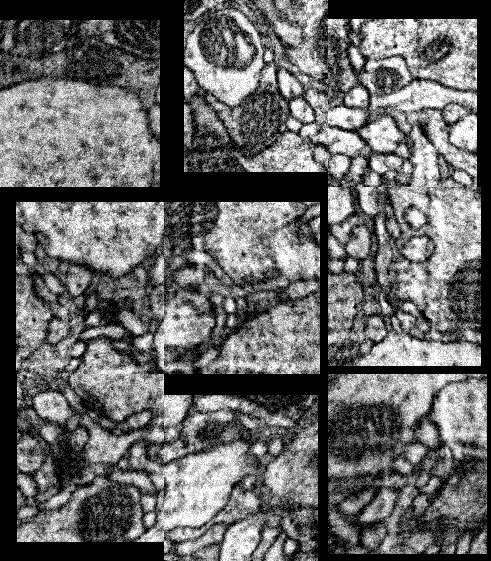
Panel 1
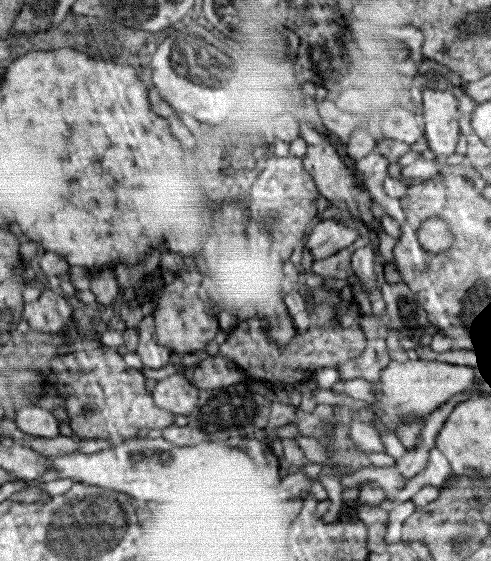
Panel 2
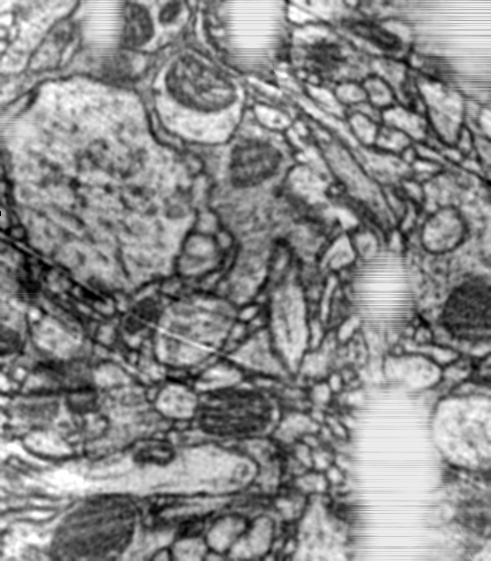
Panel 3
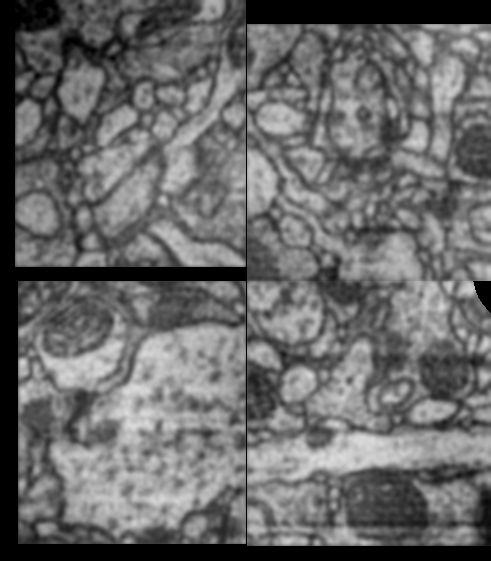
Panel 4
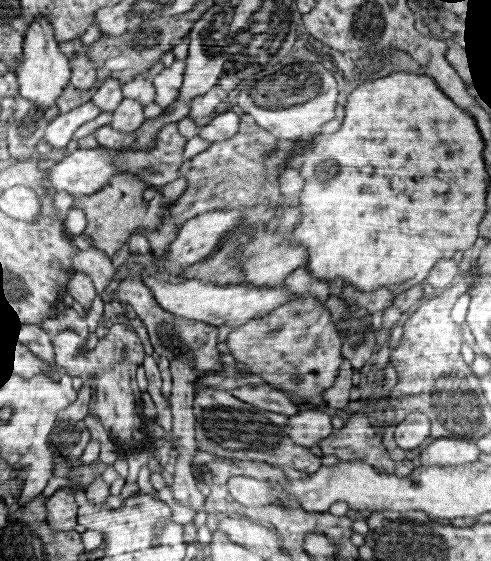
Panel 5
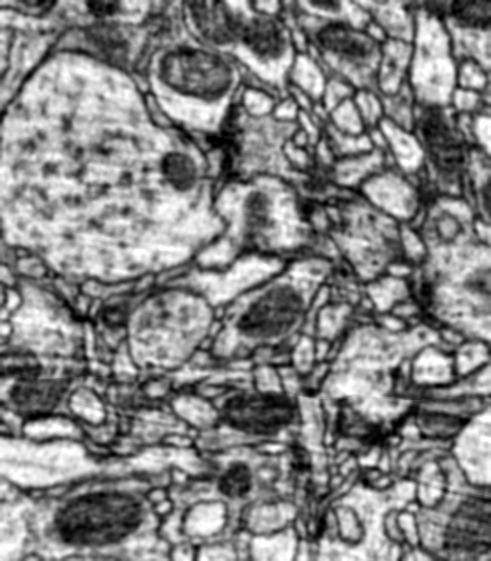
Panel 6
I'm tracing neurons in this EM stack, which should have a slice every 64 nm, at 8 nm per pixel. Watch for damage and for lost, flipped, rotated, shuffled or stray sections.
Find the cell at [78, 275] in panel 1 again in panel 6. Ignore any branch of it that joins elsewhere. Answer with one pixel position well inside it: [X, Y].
[32, 266]

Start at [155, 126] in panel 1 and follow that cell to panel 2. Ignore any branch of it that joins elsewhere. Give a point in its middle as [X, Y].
[159, 105]

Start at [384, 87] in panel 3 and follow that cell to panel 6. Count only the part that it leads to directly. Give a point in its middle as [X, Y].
[371, 109]

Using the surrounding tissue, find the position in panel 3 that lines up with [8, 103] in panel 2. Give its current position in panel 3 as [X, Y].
[23, 124]

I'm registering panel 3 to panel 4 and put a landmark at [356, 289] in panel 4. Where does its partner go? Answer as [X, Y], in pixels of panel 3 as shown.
[119, 323]

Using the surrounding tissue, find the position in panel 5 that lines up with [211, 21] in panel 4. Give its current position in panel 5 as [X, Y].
[179, 15]

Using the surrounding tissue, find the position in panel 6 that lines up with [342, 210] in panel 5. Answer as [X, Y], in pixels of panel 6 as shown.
[164, 211]

